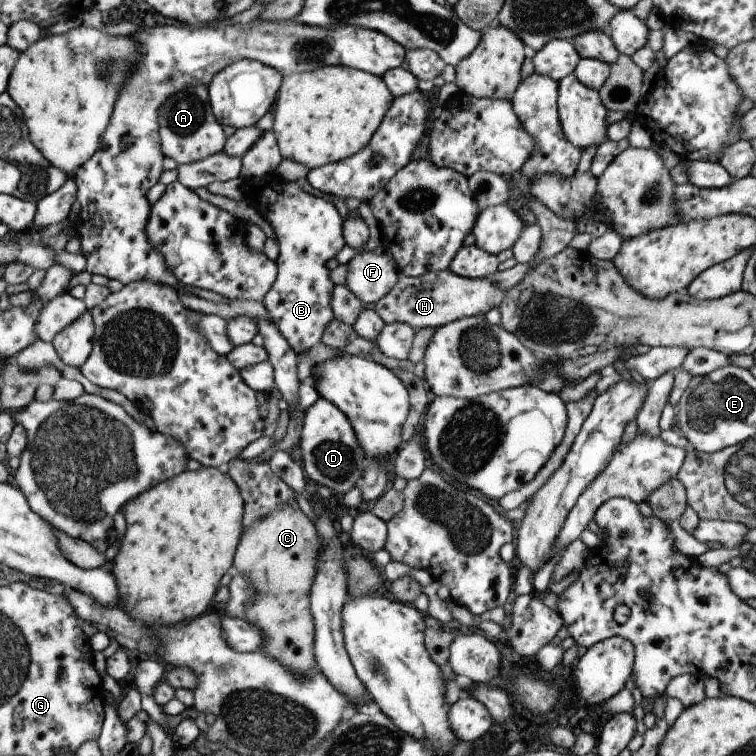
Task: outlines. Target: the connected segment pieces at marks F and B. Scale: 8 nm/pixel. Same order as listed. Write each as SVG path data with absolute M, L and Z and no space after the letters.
M385 246L363 251L347 264L347 290L363 304L376 303L399 278L395 262Z
M275 171L242 183L243 199L269 223L278 245L276 280L261 303L266 316L299 354L319 341L325 327L334 319L330 300L335 285L329 279L325 262L335 258L346 245L342 235L343 220L332 203L299 190L295 182L281 182Z

